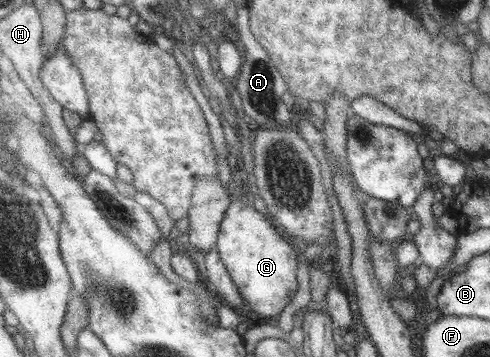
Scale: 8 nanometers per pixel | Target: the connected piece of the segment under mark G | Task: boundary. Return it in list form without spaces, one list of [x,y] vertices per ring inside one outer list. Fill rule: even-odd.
[[[243,197],[228,204],[220,222],[216,247],[244,305],[261,320],[277,318],[289,303],[290,293],[296,291],[296,266],[300,258],[290,237],[283,235],[278,228],[273,229],[270,222]]]

